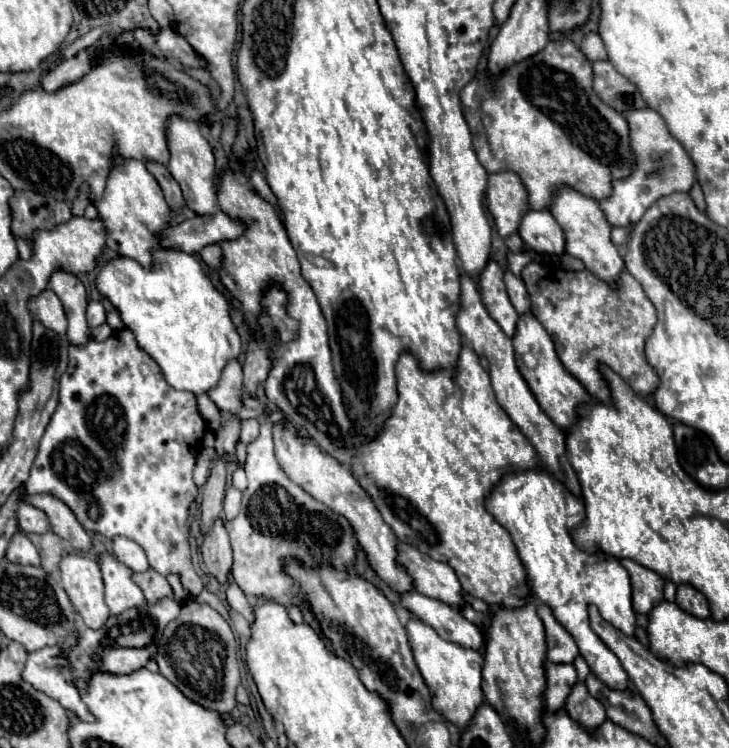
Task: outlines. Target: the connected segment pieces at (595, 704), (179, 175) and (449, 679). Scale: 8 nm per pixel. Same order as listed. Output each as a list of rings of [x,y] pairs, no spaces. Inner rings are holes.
[[[584,682],[574,684],[570,696],[566,698],[564,708],[570,714],[570,718],[574,718],[576,722],[584,724],[590,730],[594,730],[594,726],[598,726],[598,724],[602,724],[606,720],[604,706],[594,696],[590,696]]]
[[[172,114],[166,122],[166,140],[170,150],[168,170],[174,180],[180,184],[184,202],[196,214],[214,214],[216,212],[216,188],[214,188],[214,156],[200,134],[200,124],[194,120],[186,120],[180,114]]]
[[[410,618],[410,636],[408,636],[410,648],[414,652],[414,660],[416,666],[426,682],[426,686],[430,688],[432,694],[432,706],[438,714],[442,714],[448,722],[456,724],[460,730],[464,730],[466,724],[472,722],[472,716],[476,714],[478,706],[484,700],[482,694],[482,664],[484,658],[470,648],[462,648],[454,642],[446,642],[442,640],[432,626],[424,624],[418,618]]]

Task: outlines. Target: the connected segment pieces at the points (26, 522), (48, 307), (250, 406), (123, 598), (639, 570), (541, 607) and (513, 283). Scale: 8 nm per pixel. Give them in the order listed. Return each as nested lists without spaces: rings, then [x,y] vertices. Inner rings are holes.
[[[20,502],[18,504],[18,510],[16,510],[16,518],[18,518],[18,528],[22,532],[48,532],[50,530],[50,524],[48,524],[48,518],[46,514],[42,514],[42,510],[26,504],[26,502]]]
[[[44,290],[38,296],[32,296],[28,300],[28,310],[32,316],[36,316],[48,330],[54,330],[56,334],[66,334],[66,314],[62,308],[62,302],[52,290]]]
[[[230,360],[224,366],[218,386],[210,388],[208,396],[220,410],[236,414],[242,420],[258,418],[266,412],[266,408],[256,398],[242,400],[242,366],[238,364],[238,360]]]
[[[102,552],[100,554],[100,570],[106,586],[106,604],[110,608],[110,614],[122,614],[128,608],[144,606],[146,598],[142,590],[132,580],[132,570],[118,562],[112,554]]]
[[[622,558],[620,564],[628,570],[630,574],[630,582],[632,582],[632,608],[640,614],[648,614],[662,598],[662,590],[664,590],[664,578],[650,570],[640,566],[634,560]]]
[[[538,602],[538,616],[542,618],[546,630],[546,658],[550,662],[570,664],[580,654],[574,638],[558,624],[550,606],[544,602]]]
[[[510,270],[504,272],[504,282],[506,282],[506,290],[508,290],[508,296],[510,296],[510,302],[518,310],[518,314],[530,312],[530,298],[528,298],[524,282],[518,276],[514,276]]]

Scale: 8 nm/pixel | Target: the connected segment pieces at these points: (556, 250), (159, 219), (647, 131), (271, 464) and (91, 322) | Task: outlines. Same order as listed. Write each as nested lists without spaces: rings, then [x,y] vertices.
[[[526,210],[518,236],[538,254],[564,254],[564,234],[548,210]]]
[[[114,158],[106,190],[100,200],[94,200],[94,206],[98,210],[98,218],[104,224],[106,246],[120,256],[128,256],[138,260],[142,266],[150,266],[150,250],[160,248],[156,236],[158,230],[164,230],[170,224],[170,208],[162,196],[158,182],[154,182],[154,176],[146,170],[144,162]]]
[[[652,108],[630,110],[630,114],[624,114],[624,118],[630,126],[630,150],[636,156],[636,168],[628,178],[614,180],[612,194],[600,200],[600,208],[608,224],[612,226],[636,224],[658,198],[668,196],[672,192],[690,192],[696,180],[694,162],[690,160],[682,144],[668,132],[666,122],[658,112],[654,112]]]
[[[280,410],[268,412],[268,420],[262,420],[260,424],[258,438],[248,446],[244,464],[248,488],[244,490],[242,510],[234,520],[226,522],[234,550],[232,578],[246,596],[270,600],[278,600],[296,590],[296,582],[284,572],[284,560],[302,562],[306,568],[332,566],[342,572],[348,572],[356,564],[356,536],[352,524],[314,500],[282,472],[274,456],[272,440],[272,426],[282,418],[284,414]]]
[[[90,302],[88,304],[88,310],[86,310],[86,320],[88,320],[88,326],[90,328],[96,328],[100,324],[106,322],[106,310],[100,302]]]

